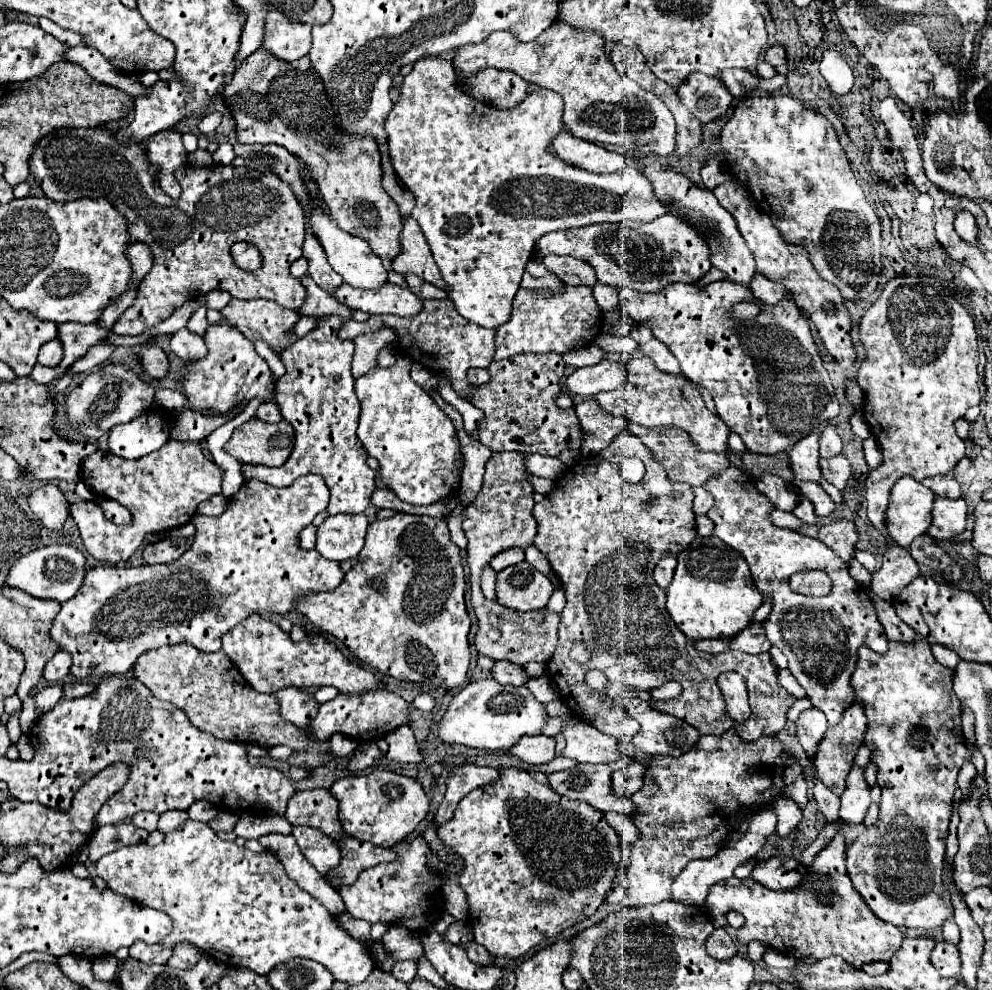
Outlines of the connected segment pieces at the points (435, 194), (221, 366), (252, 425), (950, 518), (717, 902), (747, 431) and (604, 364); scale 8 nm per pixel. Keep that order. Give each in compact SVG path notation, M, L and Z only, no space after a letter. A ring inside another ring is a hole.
M424 57L420 59L412 73L404 77L404 83L400 87L400 99L394 103L392 111L386 117L386 135L388 135L388 149L390 149L390 159L392 159L392 167L398 173L398 177L404 181L404 185L414 193L416 197L416 207L412 211L412 217L418 221L418 225L422 227L430 249L434 253L434 259L440 267L440 273L448 285L448 297L454 303L456 311L466 317L468 321L474 321L482 327L490 327L490 329L498 329L500 325L510 321L512 315L512 299L520 287L520 279L524 273L526 263L530 261L532 253L534 253L534 245L536 241L550 233L550 231L564 231L564 229L572 229L572 227L584 227L590 223L616 223L616 221L654 221L662 215L668 213L666 205L654 195L652 183L648 181L648 177L644 173L640 173L636 167L626 165L624 169L610 173L610 175L596 175L578 167L572 167L564 161L560 161L558 157L554 157L548 151L550 141L554 139L554 133L562 131L562 109L564 109L564 101L562 97L558 97L554 91L548 89L538 89L534 93L530 93L520 105L512 107L512 109L496 109L494 105L482 103L478 99L474 99L472 95L464 93L464 89L458 87L456 75L454 75L454 67L452 61L440 59L440 57Z
M214 323L208 325L204 339L208 347L206 357L196 361L184 361L182 393L188 401L188 409L200 413L226 415L254 397L260 397L262 401L274 399L276 381L268 363L262 357L258 357L254 345L238 329Z
M252 417L248 423L238 427L224 451L240 463L270 465L278 467L286 463L294 449L294 429L288 421L266 423Z
M936 497L934 513L932 513L932 527L926 531L936 541L950 541L952 537L960 535L966 529L966 501L960 499L944 499Z
M810 869L802 889L780 891L774 895L752 879L744 881L732 877L712 887L712 893L706 897L706 909L710 915L728 911L742 913L746 925L736 931L740 943L746 945L758 939L794 959L840 955L846 963L860 967L862 963L890 961L904 939L898 927L870 913L870 907L862 901L860 893L852 889L846 869Z
M724 279L714 281L702 289L694 283L674 283L658 293L620 289L620 307L628 309L630 317L638 325L648 327L654 337L674 353L674 357L680 361L682 375L686 375L694 383L700 383L712 393L718 417L742 437L744 445L752 453L774 455L780 451L788 451L802 437L822 427L840 413L840 403L834 395L828 371L824 369L824 361L812 353L812 349L816 349L816 343L810 333L810 323L808 319L804 319L802 311L792 299L784 299L778 305L762 305L758 299L752 297L748 287ZM748 299L760 307L758 317L750 321L734 319L730 315L730 309L736 303ZM762 385L776 385L780 387L780 391L766 389L762 395Z
M602 359L592 367L576 369L568 379L566 387L572 395L592 397L602 391L616 389L626 379L626 363L624 361L608 361Z

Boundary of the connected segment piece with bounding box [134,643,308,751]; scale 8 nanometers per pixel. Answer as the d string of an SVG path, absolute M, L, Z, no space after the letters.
M188 643L164 645L144 653L138 659L138 665L134 665L134 675L152 689L158 699L176 705L198 729L208 731L218 739L254 741L268 749L288 745L294 751L304 751L308 747L308 733L280 717L280 705L274 695L250 689L224 651L204 653Z

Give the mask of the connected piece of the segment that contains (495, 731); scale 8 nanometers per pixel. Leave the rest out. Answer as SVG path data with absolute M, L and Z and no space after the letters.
M484 679L464 685L452 697L442 721L438 721L434 729L434 735L442 743L498 751L512 747L524 735L542 733L544 723L546 723L546 709L532 697L528 687L510 687L500 685L494 679Z

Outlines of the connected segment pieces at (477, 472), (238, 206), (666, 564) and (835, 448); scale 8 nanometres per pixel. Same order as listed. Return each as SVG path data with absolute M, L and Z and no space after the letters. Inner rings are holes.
M434 389L428 391L432 395L432 399L448 413L448 417L452 419L456 431L458 431L458 439L460 439L460 445L462 445L462 457L464 457L464 467L462 467L462 489L458 493L460 501L462 503L470 503L474 501L474 497L480 493L480 487L482 487L482 477L484 477L484 467L488 463L488 457L492 455L492 451L482 445L478 439L474 439L472 435L468 435L462 427L462 415L450 407L442 397L440 393L436 393Z
M78 127L78 129L54 129L42 137L28 161L30 175L38 181L48 199L56 203L76 201L80 197L106 199L118 213L126 217L128 233L132 241L146 243L152 251L152 269L140 281L138 295L134 303L120 315L112 331L116 335L140 335L148 327L168 319L178 307L194 297L202 297L214 289L228 291L238 299L270 299L286 309L300 309L306 301L306 287L300 279L290 275L292 261L302 257L302 243L306 231L306 215L302 203L294 197L292 187L282 181L272 171L256 171L250 167L234 165L208 165L192 167L182 165L176 169L174 177L182 187L182 197L178 201L166 197L158 185L158 169L148 161L144 143L124 143L116 139L116 133L106 127ZM236 241L246 241L254 245L262 255L262 267L256 271L240 269L232 255L230 247Z
M668 555L662 561L658 561L658 565L654 569L654 580L660 585L660 589L666 589L672 583L674 569L676 569L676 557L674 555Z
M826 425L820 433L820 457L834 457L842 453L842 441L834 427Z

